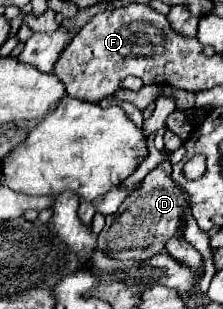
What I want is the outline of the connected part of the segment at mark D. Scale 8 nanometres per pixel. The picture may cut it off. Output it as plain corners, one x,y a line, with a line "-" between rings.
162,162
142,180
140,188
126,196
116,214
106,216
106,226
98,234
98,248
116,260
148,260
160,254
166,242
178,234
188,206
188,194
170,176
170,162

